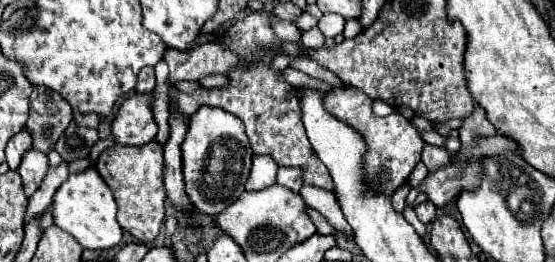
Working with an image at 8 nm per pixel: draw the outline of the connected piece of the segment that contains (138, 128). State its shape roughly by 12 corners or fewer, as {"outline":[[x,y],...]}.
{"outline":[[130,95],[112,121],[120,145],[154,141],[152,95]]}

